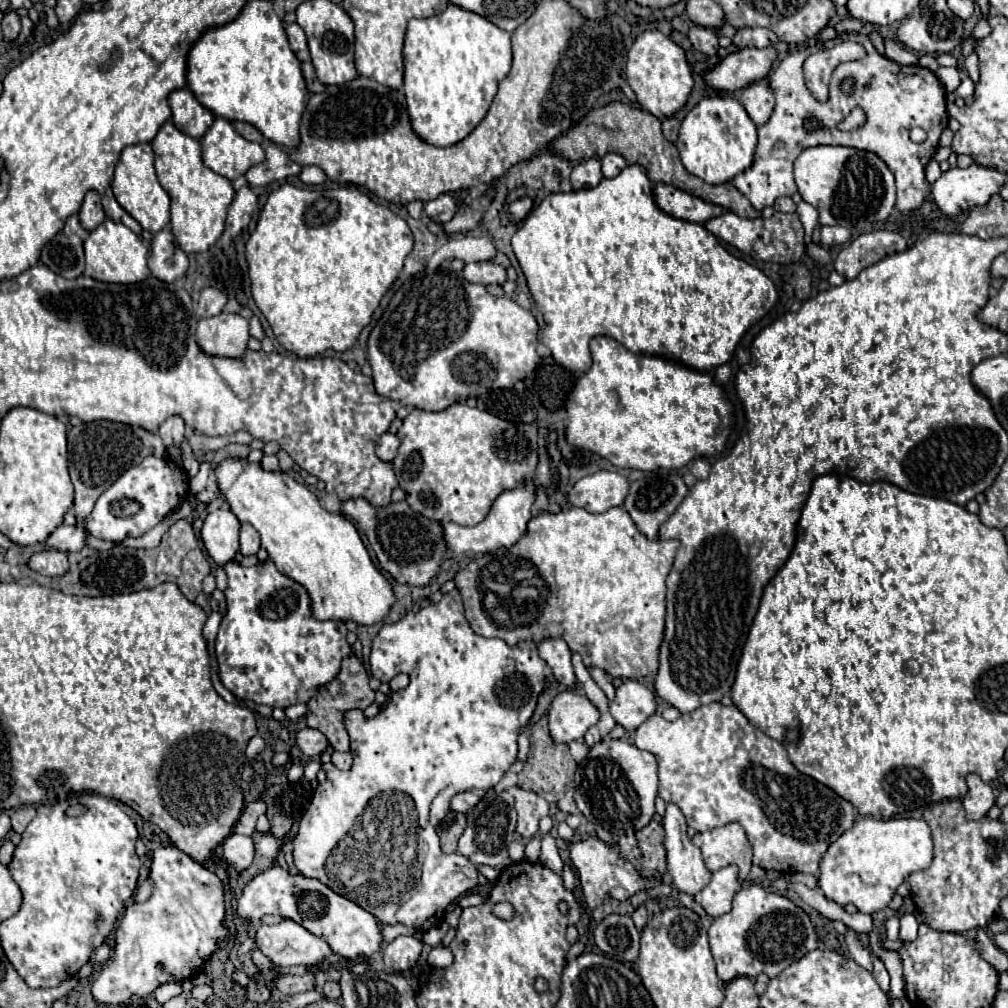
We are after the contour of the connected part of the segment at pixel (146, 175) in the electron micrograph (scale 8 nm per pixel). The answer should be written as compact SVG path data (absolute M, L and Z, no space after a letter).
M135 144L127 146L121 154L121 160L115 168L115 178L113 178L113 194L115 200L151 234L159 232L169 224L169 196L163 190L163 186L157 180L155 166L153 166L153 148L151 144Z

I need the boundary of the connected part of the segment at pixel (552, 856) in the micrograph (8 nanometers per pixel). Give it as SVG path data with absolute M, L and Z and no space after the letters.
M543 834L543 848L541 848L541 856L539 862L547 868L551 868L553 872L561 874L563 872L563 860L557 852L557 844L555 844L555 836L553 834Z

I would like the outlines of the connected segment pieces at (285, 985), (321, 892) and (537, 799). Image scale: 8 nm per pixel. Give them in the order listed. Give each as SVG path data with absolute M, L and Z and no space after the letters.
M307 972L303 976L293 976L293 974L279 974L275 980L273 980L275 988L283 994L299 994L299 992L305 992L305 990L311 990L315 988L315 974L313 972Z
M273 866L267 872L255 876L243 888L241 898L237 900L237 916L241 916L243 920L259 920L265 914L279 914L283 918L295 920L311 934L323 938L335 954L347 960L367 958L379 952L383 942L379 922L373 914L365 912L363 908L349 902L347 898L335 894L319 880L309 880L301 874L289 874L279 866Z
M513 788L515 808L517 808L517 832L523 838L533 838L539 832L539 820L549 814L549 802L535 792L525 792L521 788Z

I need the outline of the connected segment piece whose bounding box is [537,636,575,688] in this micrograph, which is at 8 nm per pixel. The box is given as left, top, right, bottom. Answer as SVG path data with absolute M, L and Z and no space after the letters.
M561 636L545 638L537 644L537 648L539 648L539 656L553 670L555 680L571 688L575 684L575 674L573 674L573 664L571 664L571 650L565 644L565 640L561 640Z

